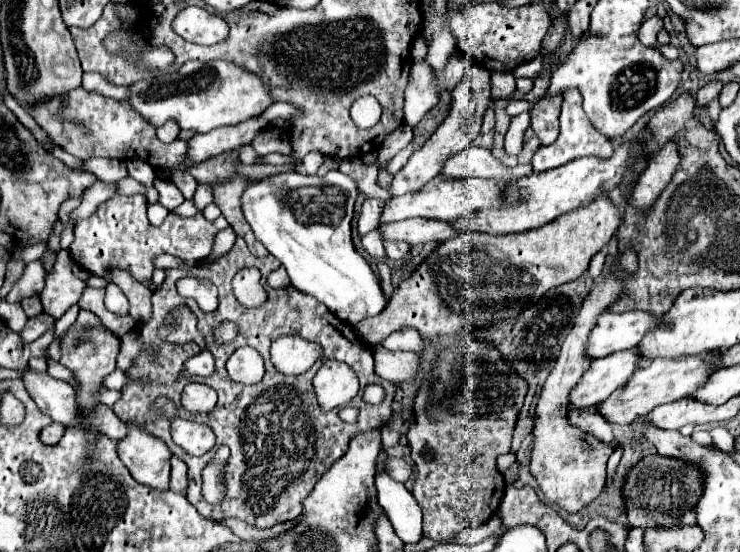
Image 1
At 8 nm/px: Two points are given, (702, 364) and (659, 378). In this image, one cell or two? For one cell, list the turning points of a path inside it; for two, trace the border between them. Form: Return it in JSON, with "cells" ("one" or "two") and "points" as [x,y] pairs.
{"cells":"one","points":[[681,380]]}

